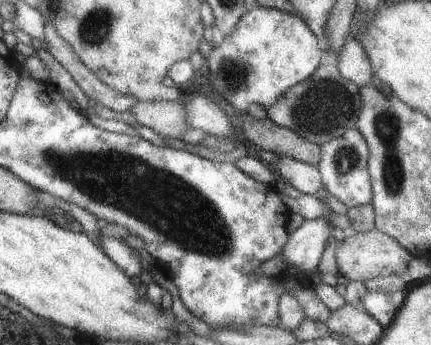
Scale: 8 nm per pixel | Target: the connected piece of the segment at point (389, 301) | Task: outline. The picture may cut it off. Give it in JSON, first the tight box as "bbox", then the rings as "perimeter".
{"bbox":[359,291,405,329],"perimeter":[[[366,291],[359,305],[386,329],[396,317],[405,297],[403,291],[392,293]]]}

